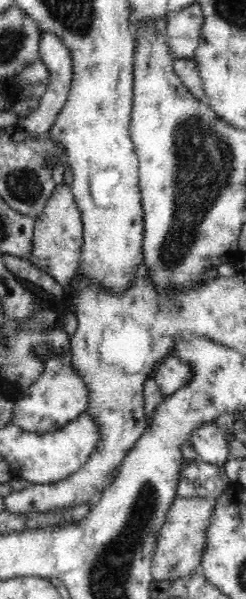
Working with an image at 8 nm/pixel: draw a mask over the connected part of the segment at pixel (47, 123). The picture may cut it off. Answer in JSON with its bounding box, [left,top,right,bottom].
[18,31,72,137]

